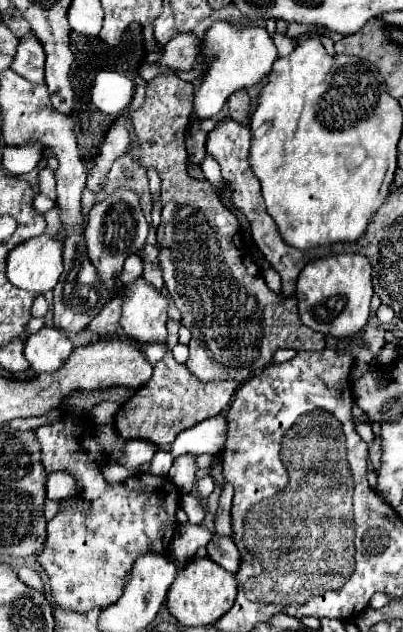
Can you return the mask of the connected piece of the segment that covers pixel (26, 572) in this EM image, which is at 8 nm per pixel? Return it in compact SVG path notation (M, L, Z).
M21 568L21 570L17 572L17 576L19 576L27 586L31 586L31 588L35 588L35 590L39 590L39 592L45 590L45 588L43 588L43 580L41 580L41 576L39 576L35 570L31 570L31 568Z

